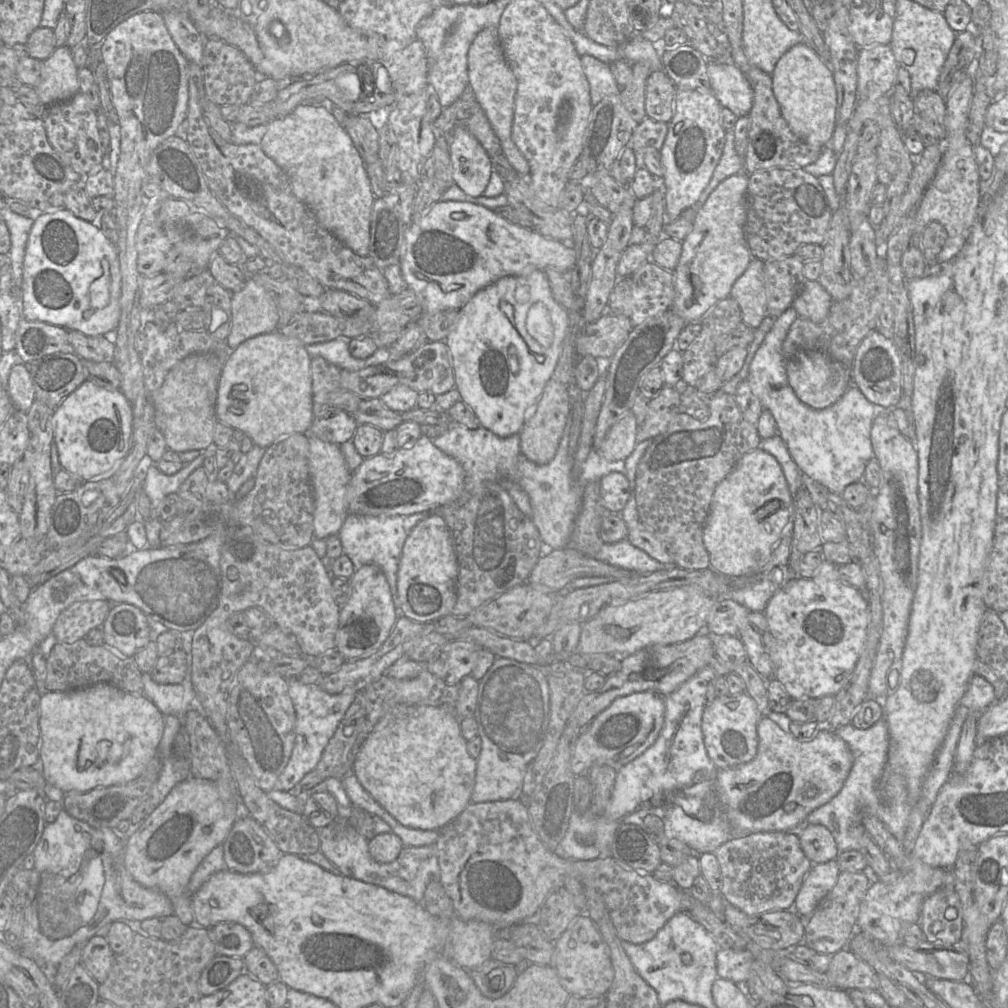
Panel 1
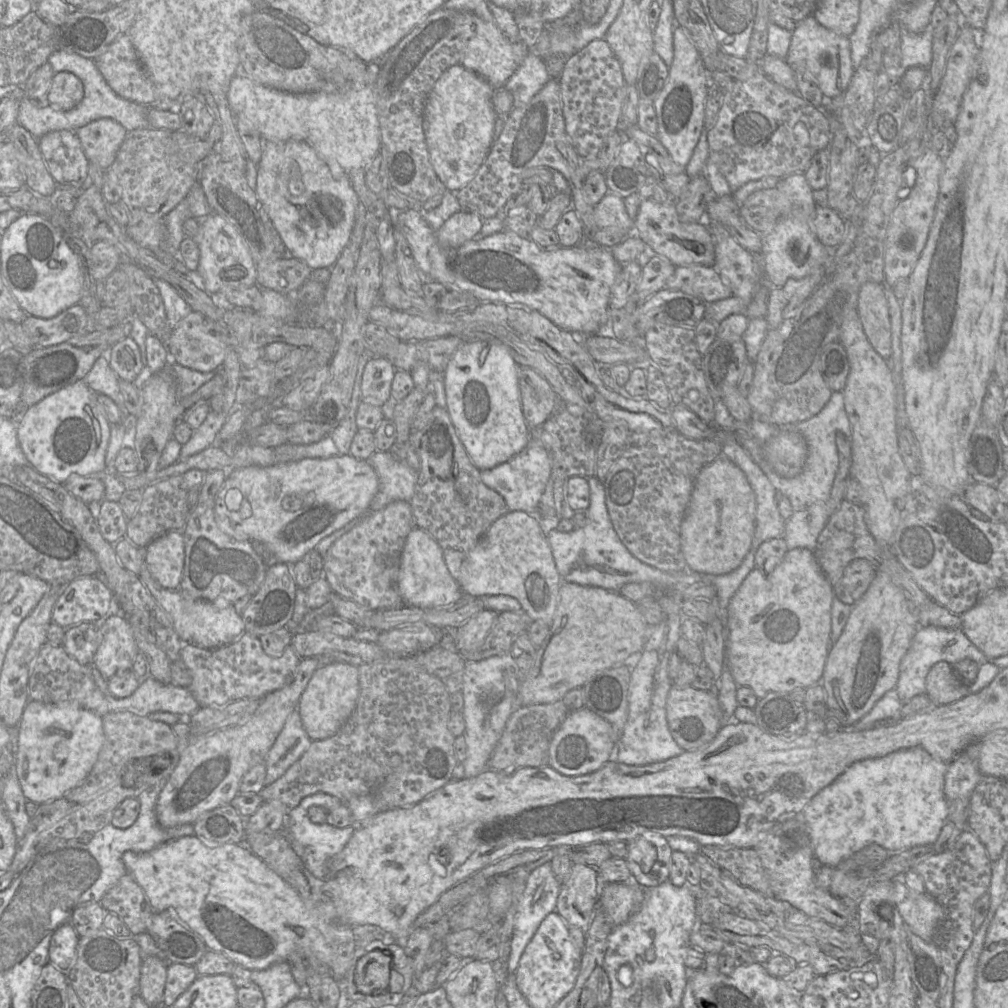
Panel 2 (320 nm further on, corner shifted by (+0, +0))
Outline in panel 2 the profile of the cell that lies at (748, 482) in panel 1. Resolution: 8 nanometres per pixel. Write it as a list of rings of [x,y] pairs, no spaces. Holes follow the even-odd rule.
[[[720,456],[698,473],[681,522],[681,548],[688,567],[696,572],[721,575],[736,569],[752,544],[756,498],[744,472]]]

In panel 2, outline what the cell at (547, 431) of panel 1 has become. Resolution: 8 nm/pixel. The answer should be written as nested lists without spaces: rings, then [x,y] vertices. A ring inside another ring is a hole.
[[[519,365],[518,380],[522,411],[529,429],[541,426],[555,412],[557,395],[535,370]]]

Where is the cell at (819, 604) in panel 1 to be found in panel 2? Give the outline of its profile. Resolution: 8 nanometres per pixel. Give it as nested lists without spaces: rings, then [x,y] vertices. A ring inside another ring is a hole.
[[[810,549],[788,550],[771,573],[766,574],[754,567],[727,606],[725,661],[738,687],[751,688],[760,699],[770,692],[790,694],[796,688],[820,683],[832,647],[831,607],[834,597],[833,586]]]

